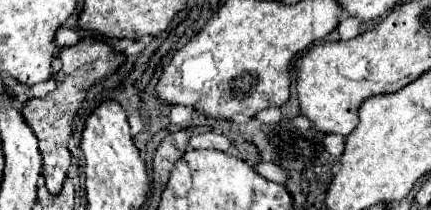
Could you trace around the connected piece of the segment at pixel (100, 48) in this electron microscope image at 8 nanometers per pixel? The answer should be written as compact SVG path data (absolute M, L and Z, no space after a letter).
M85 37L77 45L61 49L59 59L63 63L63 69L55 75L57 91L53 91L41 99L31 99L21 111L27 125L33 129L33 133L39 139L39 149L43 155L43 171L41 173L43 173L47 189L51 193L61 191L65 177L67 177L67 169L71 165L71 153L69 153L67 145L69 145L69 135L73 131L73 117L77 115L81 101L85 101L85 95L91 85L95 85L99 79L113 75L125 63L125 55L115 51L103 39Z

